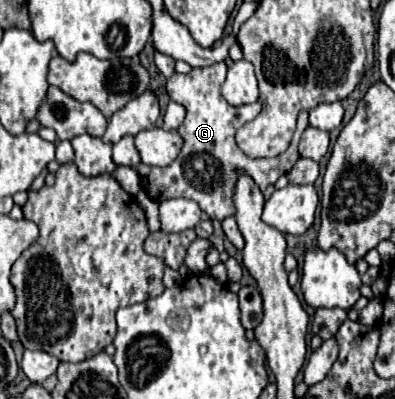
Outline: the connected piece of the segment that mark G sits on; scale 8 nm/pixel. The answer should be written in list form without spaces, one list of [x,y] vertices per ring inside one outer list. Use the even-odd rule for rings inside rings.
[[[212,64],[206,68],[194,68],[188,74],[178,74],[174,72],[168,82],[166,82],[166,92],[170,100],[182,104],[186,108],[186,120],[178,128],[184,146],[178,154],[178,158],[166,166],[166,168],[156,168],[156,166],[144,166],[138,164],[136,172],[142,180],[142,188],[148,192],[148,196],[156,202],[168,200],[168,198],[190,198],[198,202],[198,206],[212,218],[212,220],[224,220],[226,216],[234,214],[232,208],[232,172],[234,168],[242,168],[248,172],[264,190],[268,184],[274,184],[284,172],[288,172],[294,162],[300,158],[298,154],[298,140],[302,132],[308,128],[308,112],[302,110],[298,114],[298,128],[294,134],[294,140],[290,142],[288,150],[278,156],[278,158],[260,158],[252,160],[248,158],[234,140],[234,134],[244,122],[252,120],[260,112],[260,102],[256,104],[246,104],[246,106],[230,106],[222,94],[220,88],[226,78],[226,64]]]

